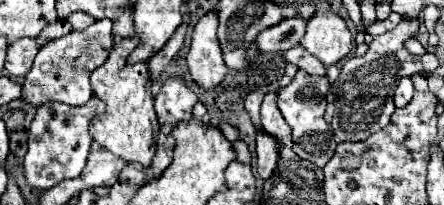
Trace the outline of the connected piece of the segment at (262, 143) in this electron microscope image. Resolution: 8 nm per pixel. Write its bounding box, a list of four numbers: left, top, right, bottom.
[255,128,279,180]

